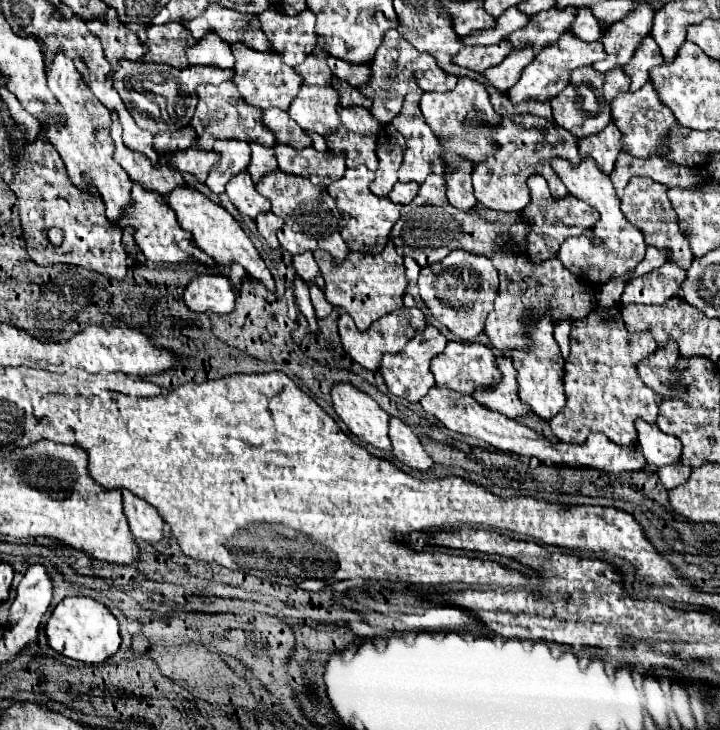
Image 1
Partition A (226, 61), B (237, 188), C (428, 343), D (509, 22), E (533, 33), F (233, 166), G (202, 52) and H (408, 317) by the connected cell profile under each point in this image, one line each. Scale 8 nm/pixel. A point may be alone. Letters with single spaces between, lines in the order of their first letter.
A G
B
C
D
E
F
H

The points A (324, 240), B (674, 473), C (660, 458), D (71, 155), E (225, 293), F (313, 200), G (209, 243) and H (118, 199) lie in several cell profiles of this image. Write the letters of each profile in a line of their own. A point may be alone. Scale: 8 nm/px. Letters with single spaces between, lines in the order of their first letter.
A F
B
C
D H
E
G

